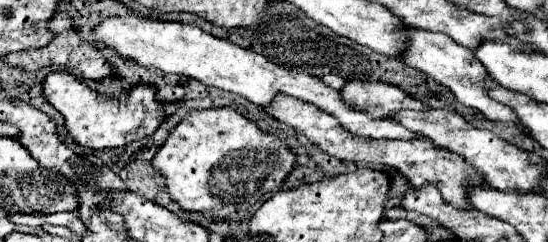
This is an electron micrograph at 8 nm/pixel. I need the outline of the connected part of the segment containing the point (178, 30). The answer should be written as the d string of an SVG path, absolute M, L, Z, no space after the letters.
M109 16L91 30L91 36L93 36L93 42L115 50L119 56L123 56L125 60L137 62L139 66L157 68L169 74L189 76L203 82L205 86L215 86L225 92L239 94L259 106L267 106L273 100L273 96L281 92L281 94L295 96L303 102L309 102L323 112L333 114L341 122L341 126L345 126L347 130L359 136L405 138L405 140L419 136L405 130L401 124L393 122L393 118L367 118L363 112L357 112L349 108L345 102L341 102L339 92L325 86L319 78L301 74L301 72L291 72L283 66L277 66L275 62L267 60L265 56L253 50L245 50L229 40L215 38L203 32L197 24L161 22L161 20L149 20L149 18L137 18L137 16Z

